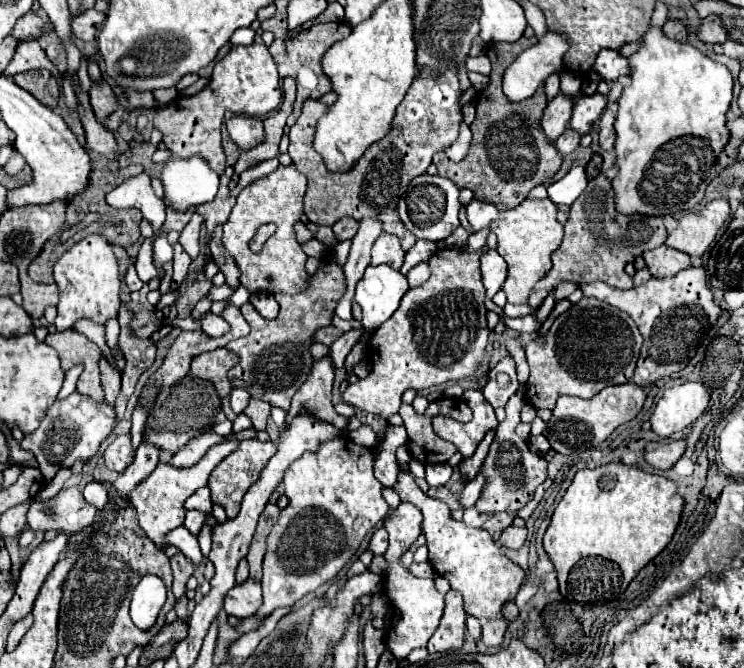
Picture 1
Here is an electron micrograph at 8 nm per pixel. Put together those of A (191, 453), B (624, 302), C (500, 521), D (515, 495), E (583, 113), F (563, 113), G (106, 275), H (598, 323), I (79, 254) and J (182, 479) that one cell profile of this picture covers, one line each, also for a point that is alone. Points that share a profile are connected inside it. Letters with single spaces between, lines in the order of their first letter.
A
B
C
D
E
F
G I
H
J

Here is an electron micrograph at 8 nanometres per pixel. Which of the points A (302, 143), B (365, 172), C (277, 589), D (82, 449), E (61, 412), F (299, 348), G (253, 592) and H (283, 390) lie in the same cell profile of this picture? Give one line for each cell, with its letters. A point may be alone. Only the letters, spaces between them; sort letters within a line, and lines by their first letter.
A B
C
D E
F H
G

